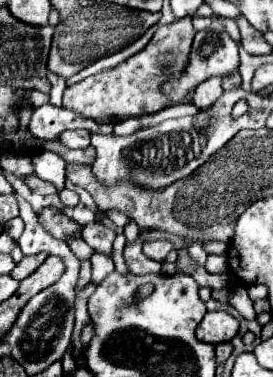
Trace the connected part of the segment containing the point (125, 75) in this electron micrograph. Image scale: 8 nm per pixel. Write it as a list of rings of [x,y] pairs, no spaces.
[[[183,17],[179,21],[173,21],[171,25],[159,27],[151,43],[137,55],[129,57],[125,63],[67,87],[63,95],[63,107],[83,117],[95,119],[97,123],[119,123],[123,119],[141,113],[153,113],[171,105],[165,95],[161,95],[159,87],[165,79],[181,75],[187,65],[193,37],[195,29],[191,25],[191,17]]]

